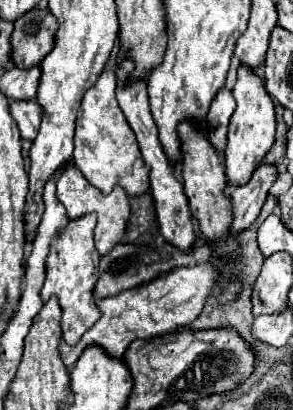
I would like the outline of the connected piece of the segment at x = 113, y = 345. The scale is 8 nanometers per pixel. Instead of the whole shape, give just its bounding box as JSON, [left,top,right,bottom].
[59,264,219,368]

